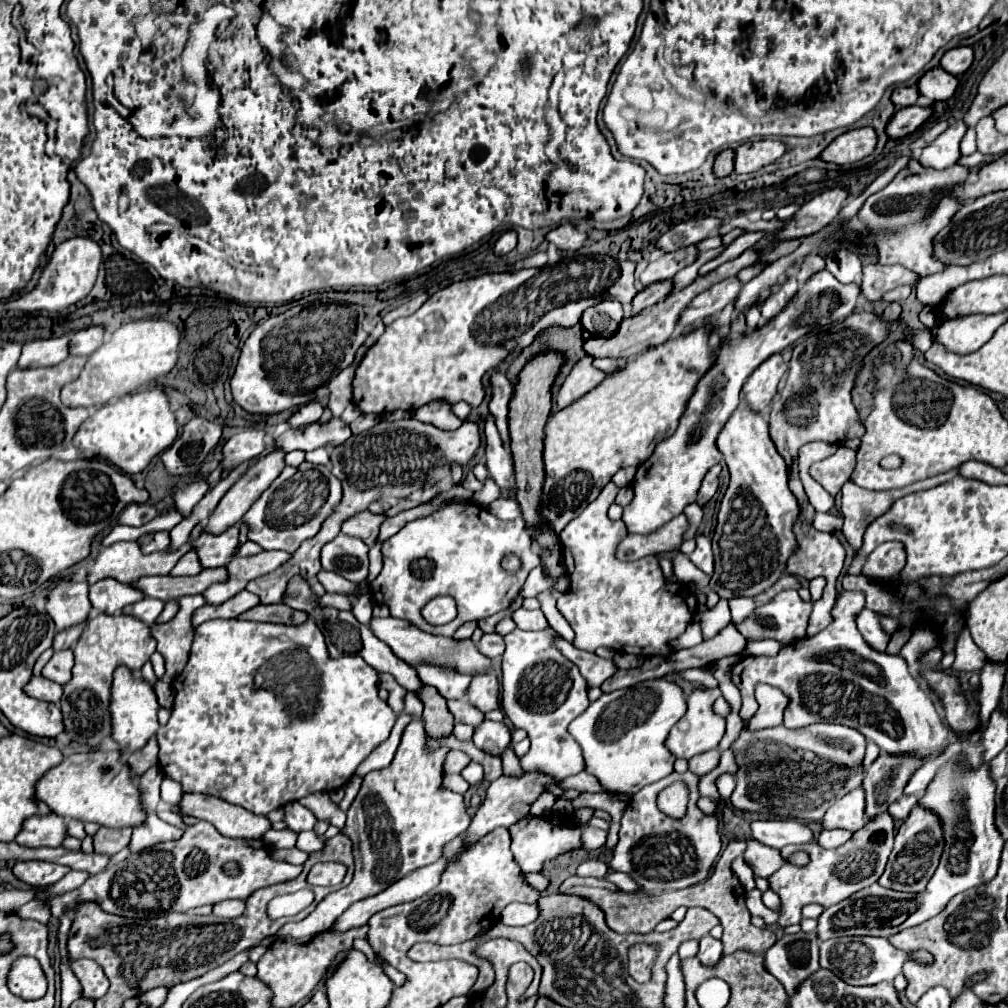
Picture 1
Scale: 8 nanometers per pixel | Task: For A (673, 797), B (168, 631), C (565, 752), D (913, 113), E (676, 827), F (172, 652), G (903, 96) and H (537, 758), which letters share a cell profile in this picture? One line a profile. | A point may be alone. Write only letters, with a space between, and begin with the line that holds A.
A
B F
C H
D
E
G

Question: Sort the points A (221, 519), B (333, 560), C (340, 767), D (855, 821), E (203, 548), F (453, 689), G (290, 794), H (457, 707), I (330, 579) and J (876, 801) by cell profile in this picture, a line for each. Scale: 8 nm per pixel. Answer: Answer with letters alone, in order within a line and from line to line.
A
B
C G
D
E
F
H
I
J

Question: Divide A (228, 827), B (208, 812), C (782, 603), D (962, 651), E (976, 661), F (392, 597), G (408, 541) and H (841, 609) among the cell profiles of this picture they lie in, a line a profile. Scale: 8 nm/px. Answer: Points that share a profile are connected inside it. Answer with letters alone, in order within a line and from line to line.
A B
C
D E
F G
H

